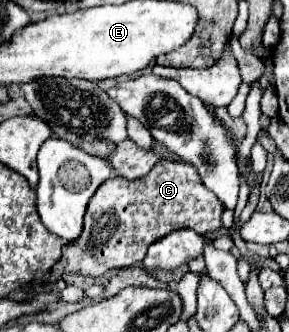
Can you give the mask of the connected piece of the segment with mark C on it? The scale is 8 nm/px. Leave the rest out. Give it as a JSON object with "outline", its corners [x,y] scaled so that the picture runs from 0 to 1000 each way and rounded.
{"outline":[[[557,485],[529,503],[529,515],[516,515],[516,527],[460,545],[433,533],[370,539],[308,605],[308,630],[294,642],[294,702],[260,738],[266,786],[218,786],[211,774],[176,828],[135,852],[128,870],[170,877],[170,840],[211,834],[211,798],[232,822],[343,834],[384,810],[488,792],[522,732],[612,690],[668,690],[689,708],[765,690],[772,636],[779,617],[723,581],[682,509],[633,485]]]}

